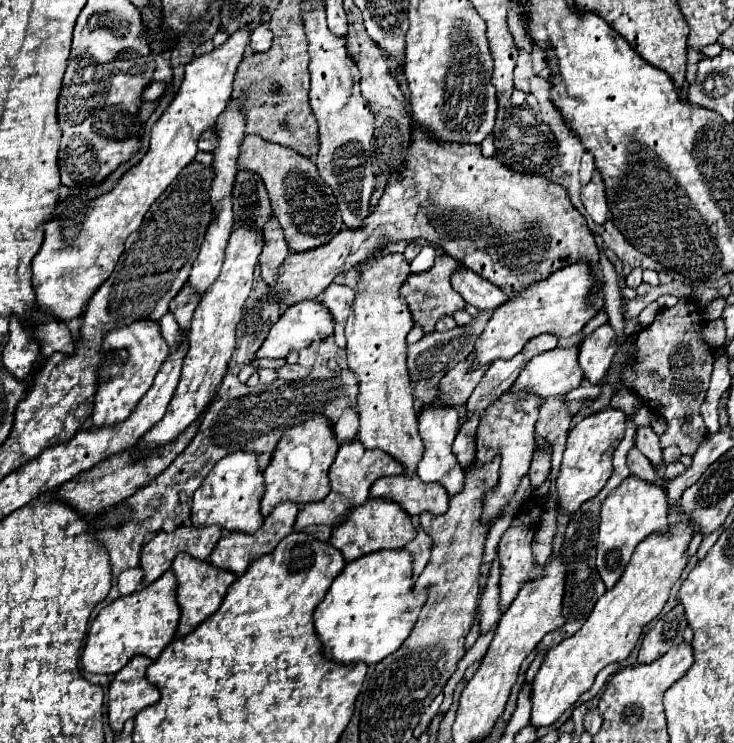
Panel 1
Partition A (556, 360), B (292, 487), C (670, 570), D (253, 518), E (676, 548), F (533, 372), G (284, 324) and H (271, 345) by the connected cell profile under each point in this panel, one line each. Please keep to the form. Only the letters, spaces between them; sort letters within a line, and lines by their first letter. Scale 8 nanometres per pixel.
A F
B
C E
D
G H

